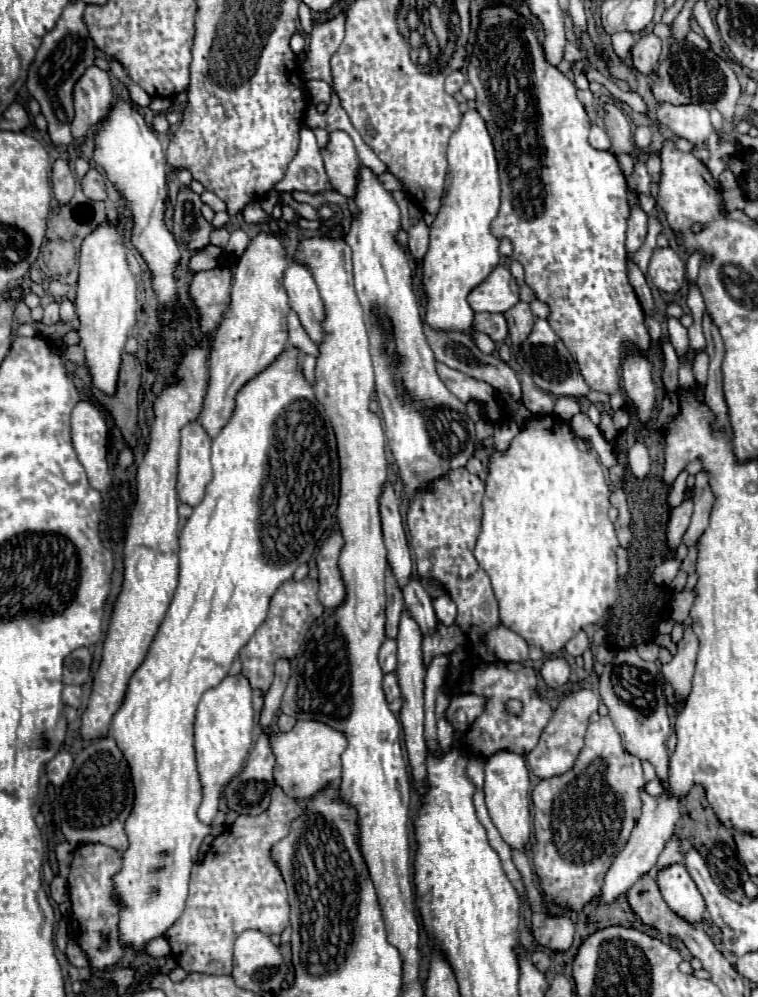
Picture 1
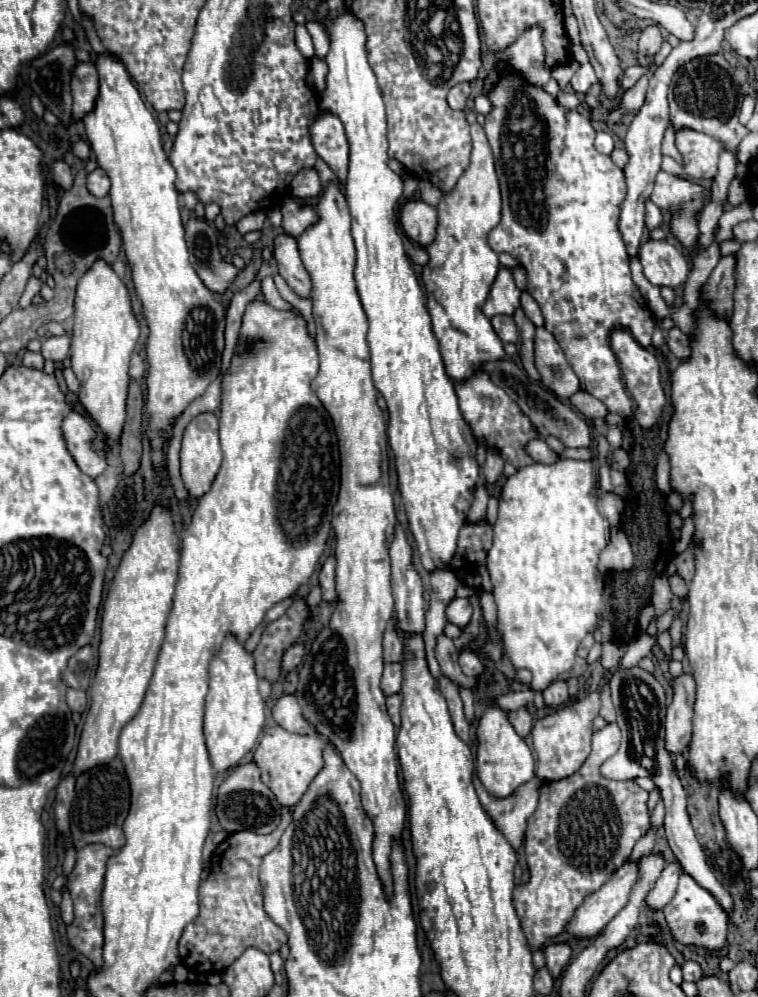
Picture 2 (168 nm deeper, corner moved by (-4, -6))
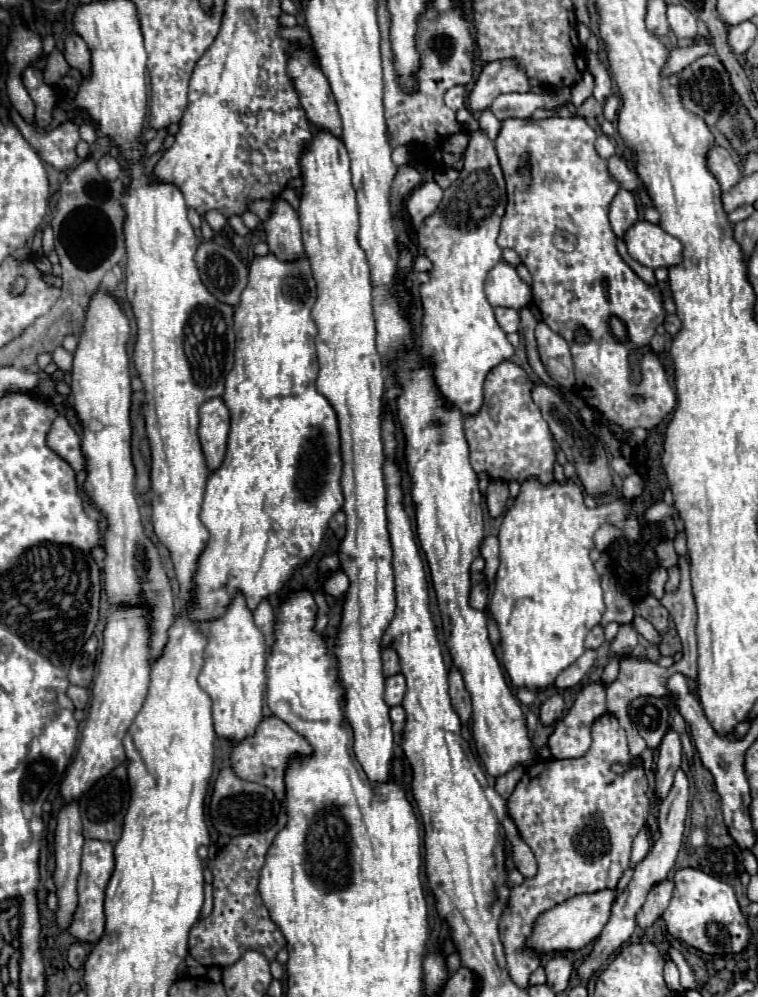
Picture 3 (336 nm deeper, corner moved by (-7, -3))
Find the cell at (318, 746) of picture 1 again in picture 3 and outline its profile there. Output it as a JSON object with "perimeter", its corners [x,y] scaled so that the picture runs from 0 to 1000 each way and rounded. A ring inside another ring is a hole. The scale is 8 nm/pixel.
{"perimeter":[[[351,719],[343,723],[338,729],[338,735],[332,739],[325,739],[319,743],[306,743],[306,753],[303,753],[303,765],[309,775],[322,781],[322,783],[335,783],[343,785],[354,791],[361,793],[367,803],[375,803],[375,771],[380,767],[380,761],[391,755],[409,757],[412,749],[406,743],[393,737],[388,731],[383,731],[375,723],[359,719]]]}

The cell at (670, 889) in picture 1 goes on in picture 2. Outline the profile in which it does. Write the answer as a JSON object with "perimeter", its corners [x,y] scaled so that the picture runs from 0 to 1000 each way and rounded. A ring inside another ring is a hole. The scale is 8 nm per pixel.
{"perimeter":[[[898,877],[893,895],[888,903],[875,911],[875,915],[877,915],[877,923],[888,941],[896,943],[898,947],[930,949],[935,953],[949,953],[956,947],[959,929],[962,929],[959,917],[946,907],[946,903],[933,893],[927,893],[909,877]]]}

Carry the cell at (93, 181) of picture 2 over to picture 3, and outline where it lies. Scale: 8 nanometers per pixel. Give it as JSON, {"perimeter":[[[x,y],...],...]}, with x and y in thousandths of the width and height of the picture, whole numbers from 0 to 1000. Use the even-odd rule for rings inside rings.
{"perimeter":[[[137,155],[132,161],[129,161],[129,170],[132,174],[140,178],[140,180],[156,180],[158,178],[158,163],[156,159],[145,157],[145,155]]]}

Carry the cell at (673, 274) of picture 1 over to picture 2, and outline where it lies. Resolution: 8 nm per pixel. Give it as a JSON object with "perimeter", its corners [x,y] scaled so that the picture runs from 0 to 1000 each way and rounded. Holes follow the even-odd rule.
{"perimeter":[[[854,241],[851,245],[846,245],[843,261],[848,265],[854,281],[869,289],[896,289],[906,281],[909,263],[885,243]]]}

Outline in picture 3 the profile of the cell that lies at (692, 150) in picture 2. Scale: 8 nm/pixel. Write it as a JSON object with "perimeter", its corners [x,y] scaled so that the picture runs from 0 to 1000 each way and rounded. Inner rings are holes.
{"perimeter":[[[939,147],[939,151],[934,153],[934,170],[947,180],[955,194],[963,192],[979,180],[979,174],[968,155],[955,147]]]}

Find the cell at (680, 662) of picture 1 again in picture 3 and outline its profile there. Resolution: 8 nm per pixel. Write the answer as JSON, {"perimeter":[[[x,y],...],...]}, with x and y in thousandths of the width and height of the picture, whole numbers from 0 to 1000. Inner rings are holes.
{"perimeter":[[[884,731],[879,735],[879,739],[871,745],[868,751],[868,763],[865,763],[865,773],[863,773],[863,797],[865,801],[876,801],[887,789],[889,783],[889,775],[897,771],[897,763],[900,763],[900,747],[897,747],[897,739],[892,737],[889,731]]]}

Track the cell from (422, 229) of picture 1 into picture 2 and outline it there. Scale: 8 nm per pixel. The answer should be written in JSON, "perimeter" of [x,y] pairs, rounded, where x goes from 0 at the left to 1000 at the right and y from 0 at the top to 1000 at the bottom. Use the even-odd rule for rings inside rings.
{"perimeter":[[[555,201],[534,203],[529,209],[529,227],[542,241],[553,243],[555,247],[566,247],[566,243],[574,239],[577,211]]]}

